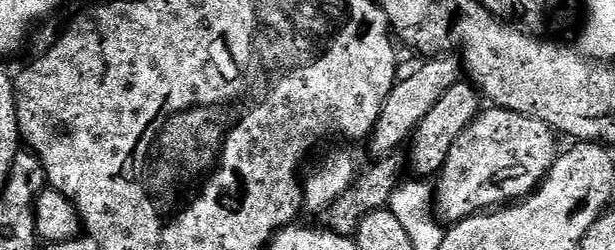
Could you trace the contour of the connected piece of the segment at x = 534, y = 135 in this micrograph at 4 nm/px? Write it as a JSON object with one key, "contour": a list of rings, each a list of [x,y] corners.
{"contour":[[[488,106],[480,110],[465,133],[457,137],[453,149],[449,149],[449,157],[437,176],[439,184],[435,183],[433,187],[436,216],[444,224],[454,225],[463,219],[527,198],[555,167],[555,161],[561,154],[561,147],[555,144],[555,139],[557,140],[556,132],[533,117],[525,117],[521,113],[513,113],[500,107]]]}

